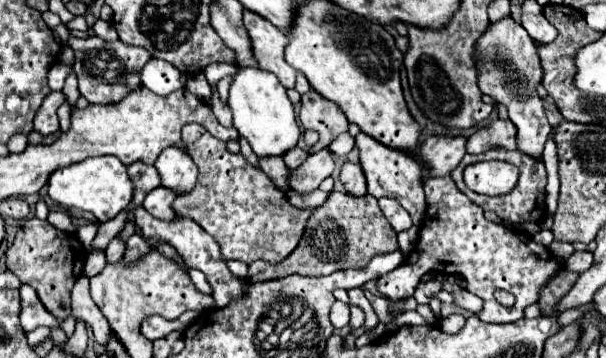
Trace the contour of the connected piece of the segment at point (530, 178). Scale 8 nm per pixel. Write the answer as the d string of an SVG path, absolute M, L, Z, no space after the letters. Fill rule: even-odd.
M493 148L493 150L489 150L489 152L479 154L479 156L465 154L465 158L461 160L461 164L453 170L453 180L455 180L455 184L461 188L461 192L463 192L467 198L471 198L471 202L475 202L477 206L481 206L483 210L493 210L497 216L505 218L507 222L515 222L515 224L519 224L519 222L523 222L523 220L533 220L533 222L537 222L537 220L541 220L541 218L545 216L545 192L543 192L543 190L545 190L545 182L547 182L547 170L545 170L545 164L543 164L541 160L537 160L537 158L531 158L531 156L523 154L523 152L519 152L519 150ZM493 158L511 162L511 164L519 166L519 170L521 170L519 184L517 184L517 186L513 188L513 192L507 194L507 196L497 196L497 198L481 196L481 194L471 192L471 190L465 186L465 182L463 182L463 170L465 170L469 164L475 164L475 162L481 162L481 160L493 160Z

